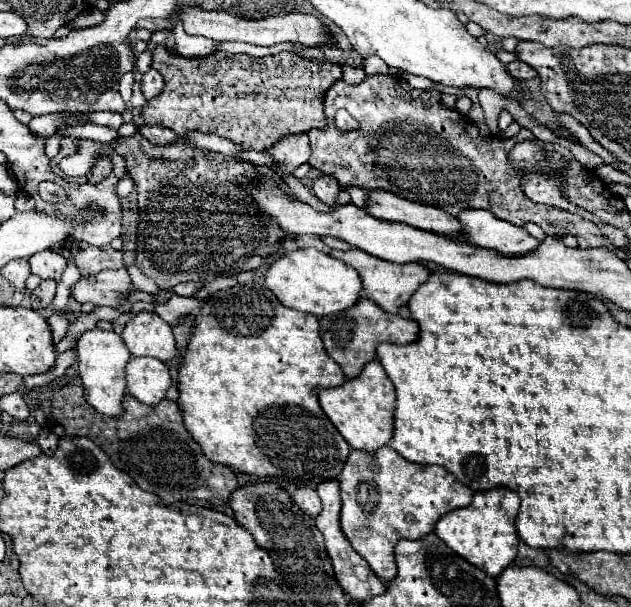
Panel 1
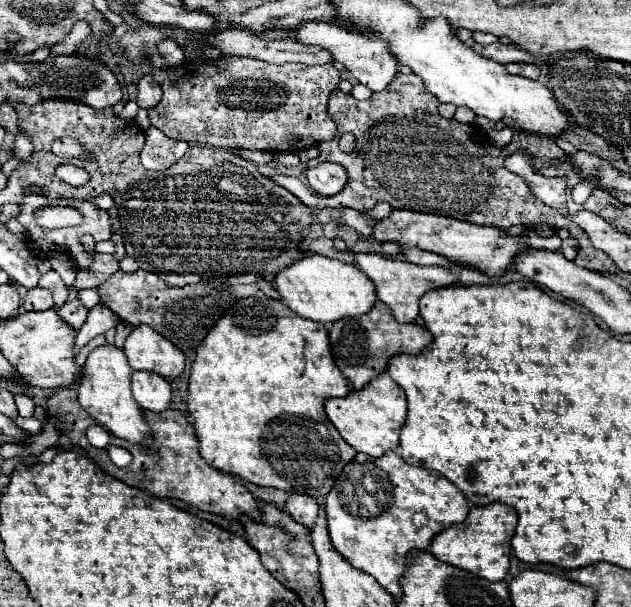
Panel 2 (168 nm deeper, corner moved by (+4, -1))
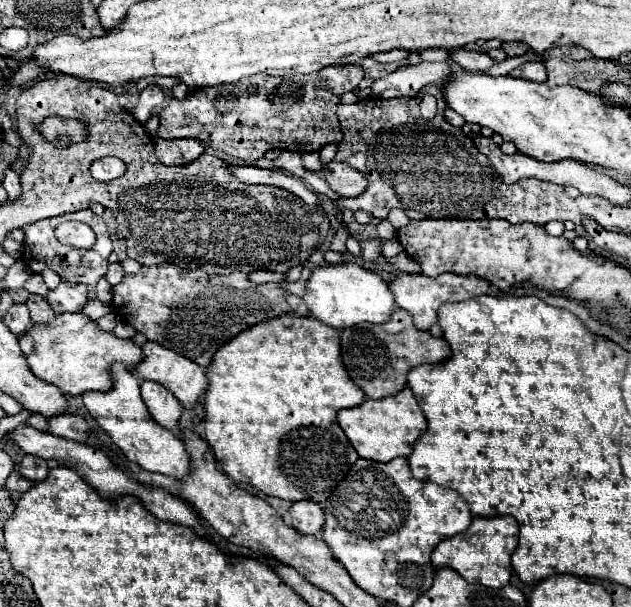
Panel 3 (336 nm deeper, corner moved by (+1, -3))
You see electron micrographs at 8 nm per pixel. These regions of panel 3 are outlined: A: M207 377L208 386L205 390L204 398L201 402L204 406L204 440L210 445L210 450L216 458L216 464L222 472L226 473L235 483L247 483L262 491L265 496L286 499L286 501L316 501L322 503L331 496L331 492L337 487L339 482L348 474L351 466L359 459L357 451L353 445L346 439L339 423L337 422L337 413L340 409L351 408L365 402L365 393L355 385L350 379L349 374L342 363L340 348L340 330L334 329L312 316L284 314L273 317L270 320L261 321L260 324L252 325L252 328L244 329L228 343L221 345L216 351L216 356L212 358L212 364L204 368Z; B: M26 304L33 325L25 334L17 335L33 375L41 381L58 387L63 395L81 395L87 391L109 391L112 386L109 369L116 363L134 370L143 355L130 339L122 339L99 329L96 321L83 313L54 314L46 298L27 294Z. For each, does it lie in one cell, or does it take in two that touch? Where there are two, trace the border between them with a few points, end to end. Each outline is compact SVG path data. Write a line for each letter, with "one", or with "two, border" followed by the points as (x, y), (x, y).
A: one
B: two, border (57, 314), (54, 319), (48, 322), (33, 324)

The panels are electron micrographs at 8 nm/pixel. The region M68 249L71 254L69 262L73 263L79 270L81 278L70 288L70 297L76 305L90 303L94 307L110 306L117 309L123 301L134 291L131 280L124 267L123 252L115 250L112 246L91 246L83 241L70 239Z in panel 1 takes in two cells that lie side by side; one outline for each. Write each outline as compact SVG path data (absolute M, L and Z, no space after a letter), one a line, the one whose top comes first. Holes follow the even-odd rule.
M70 239L66 245L71 254L69 262L76 266L81 277L88 278L104 269L117 270L124 267L123 252L110 245L95 247L76 239Z
M126 267L117 270L104 269L102 272L90 275L88 278L81 277L78 282L70 288L70 297L72 302L77 302L76 305L90 303L94 307L110 306L112 309L117 309L123 301L134 291L131 280L126 270Z

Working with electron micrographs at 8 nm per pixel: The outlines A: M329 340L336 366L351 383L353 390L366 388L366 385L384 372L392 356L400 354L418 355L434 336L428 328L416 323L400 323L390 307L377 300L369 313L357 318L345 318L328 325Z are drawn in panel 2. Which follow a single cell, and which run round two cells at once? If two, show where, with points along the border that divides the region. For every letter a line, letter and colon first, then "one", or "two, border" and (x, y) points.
A: one

